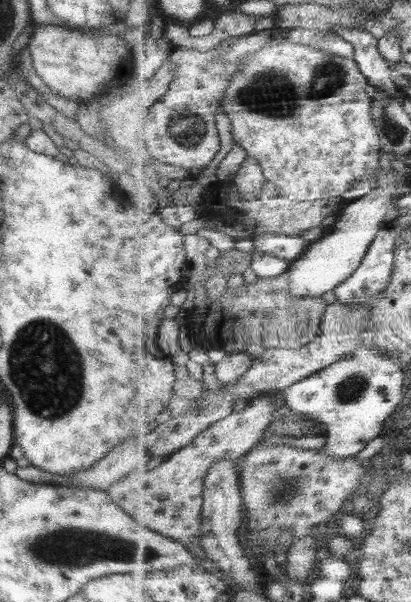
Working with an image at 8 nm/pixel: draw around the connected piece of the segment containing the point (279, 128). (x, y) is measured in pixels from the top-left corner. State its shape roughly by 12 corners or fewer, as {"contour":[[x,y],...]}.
{"contour":[[294,42],[246,55],[221,106],[280,194],[380,168],[369,77]]}

